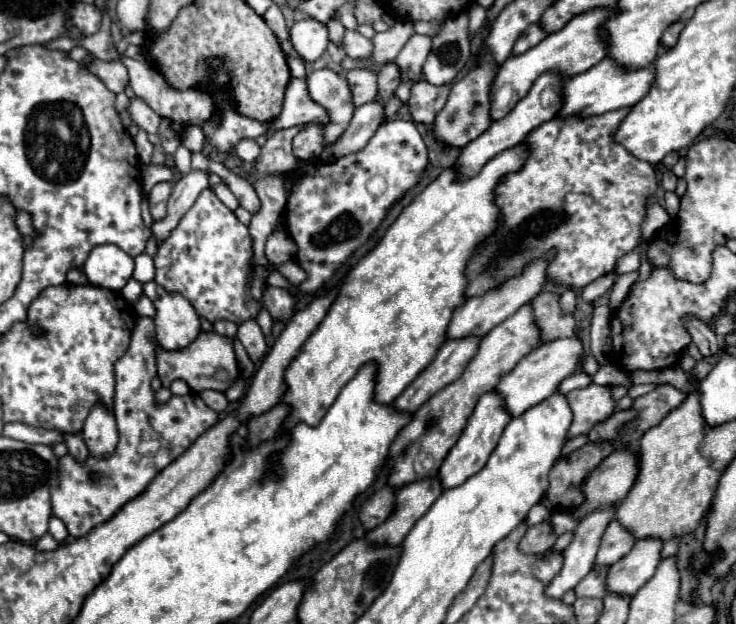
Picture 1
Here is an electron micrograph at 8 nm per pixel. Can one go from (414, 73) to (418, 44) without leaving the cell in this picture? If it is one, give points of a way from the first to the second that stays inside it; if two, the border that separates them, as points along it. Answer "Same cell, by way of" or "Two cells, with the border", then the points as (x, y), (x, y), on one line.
Same cell, by way of (416, 59)

